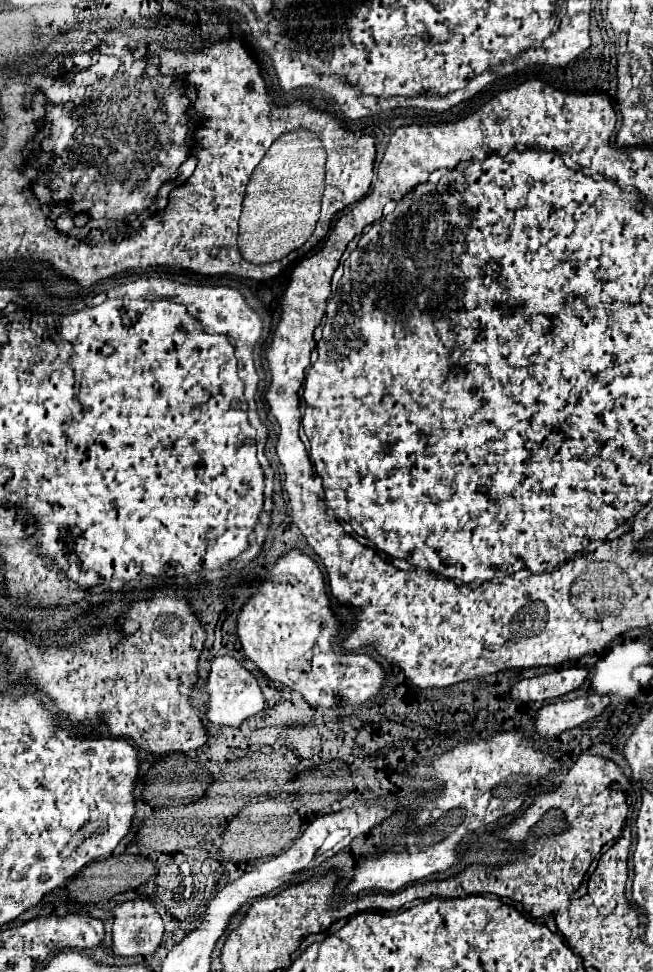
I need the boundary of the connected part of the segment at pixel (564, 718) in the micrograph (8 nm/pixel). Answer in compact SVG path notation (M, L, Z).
M585 695L571 701L557 701L553 705L545 705L535 717L537 731L543 737L553 737L567 729L579 727L581 723L601 715L609 701L609 695Z

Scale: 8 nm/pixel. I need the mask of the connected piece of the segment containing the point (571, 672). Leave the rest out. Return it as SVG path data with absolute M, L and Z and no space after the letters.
M571 667L561 669L553 673L545 673L533 679L523 679L513 687L511 697L521 701L543 701L543 699L557 699L561 695L567 695L569 691L575 691L583 685L587 679L589 669L583 667Z

